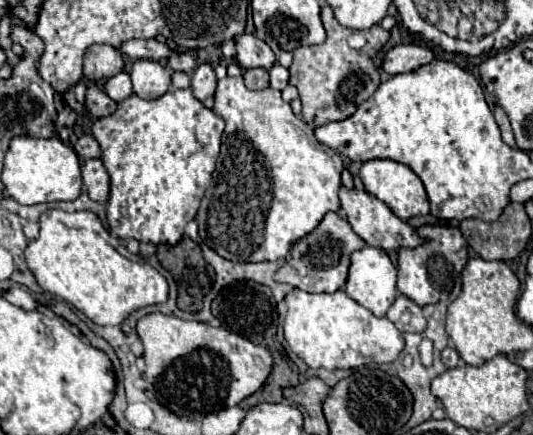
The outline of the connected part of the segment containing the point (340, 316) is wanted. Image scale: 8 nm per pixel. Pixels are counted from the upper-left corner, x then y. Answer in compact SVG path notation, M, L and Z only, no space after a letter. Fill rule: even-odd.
M294 288L286 296L286 306L286 342L292 352L306 362L308 368L348 370L368 364L390 364L404 350L402 332L388 318L376 318L344 290L336 290L334 294L310 294Z

